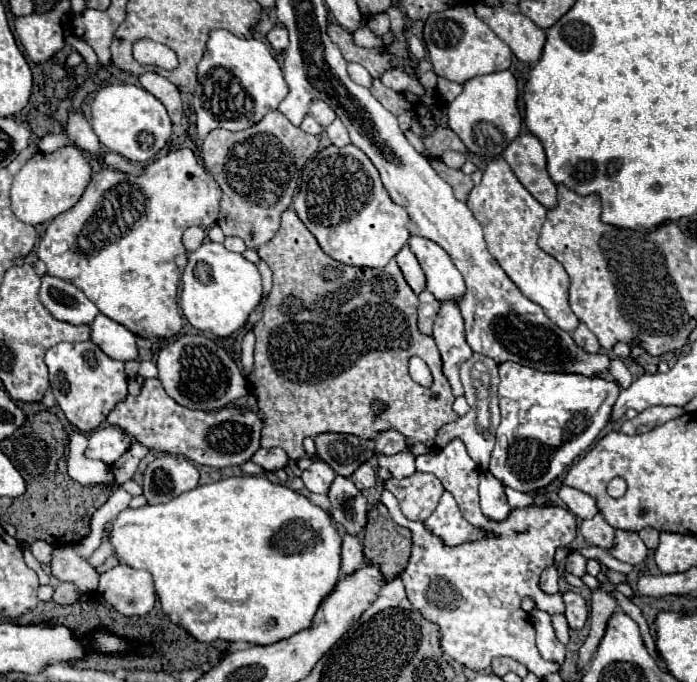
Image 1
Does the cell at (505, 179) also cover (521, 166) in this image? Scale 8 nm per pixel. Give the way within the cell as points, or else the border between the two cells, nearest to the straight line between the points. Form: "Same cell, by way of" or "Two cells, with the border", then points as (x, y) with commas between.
Two cells, with the border (502, 156), (512, 168), (512, 173), (516, 175), (518, 181), (547, 209)

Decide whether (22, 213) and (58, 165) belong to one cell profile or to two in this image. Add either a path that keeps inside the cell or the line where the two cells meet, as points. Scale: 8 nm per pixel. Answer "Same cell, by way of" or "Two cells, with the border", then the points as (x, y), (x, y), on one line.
Same cell, by way of (50, 183)

